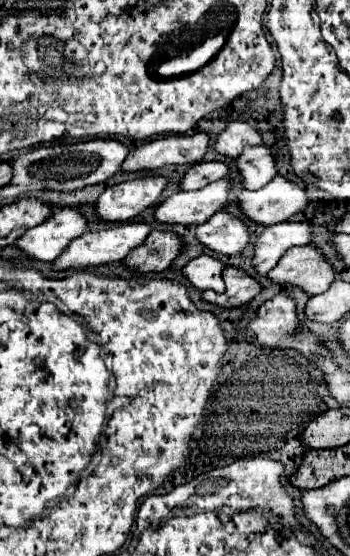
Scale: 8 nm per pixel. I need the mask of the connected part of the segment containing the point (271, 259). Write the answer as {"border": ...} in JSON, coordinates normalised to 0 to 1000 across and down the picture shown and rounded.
{"border":[[[803,399],[763,406],[729,432],[723,482],[740,493],[763,493],[826,446],[883,439],[889,414],[894,406],[877,399]]]}

